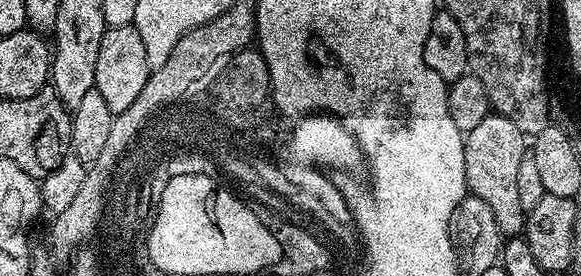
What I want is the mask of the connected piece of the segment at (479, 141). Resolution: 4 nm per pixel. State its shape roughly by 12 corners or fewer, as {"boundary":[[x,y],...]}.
{"boundary":[[491,114],[464,136],[469,195],[503,237],[523,231],[516,174],[528,140]]}

